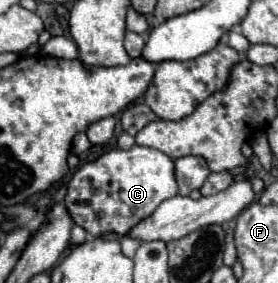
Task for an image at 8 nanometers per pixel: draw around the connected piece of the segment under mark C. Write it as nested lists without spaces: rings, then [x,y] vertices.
[[[133,145],[131,149],[111,149],[107,153],[103,153],[101,157],[97,157],[95,161],[89,161],[85,165],[81,165],[75,175],[69,181],[69,191],[65,197],[65,205],[73,217],[73,221],[77,225],[81,225],[89,237],[97,237],[103,233],[117,233],[117,235],[127,235],[139,221],[143,221],[145,217],[149,217],[157,205],[165,199],[171,199],[179,193],[177,189],[177,181],[175,181],[175,173],[173,173],[173,161],[151,147],[141,147],[141,145]]]

